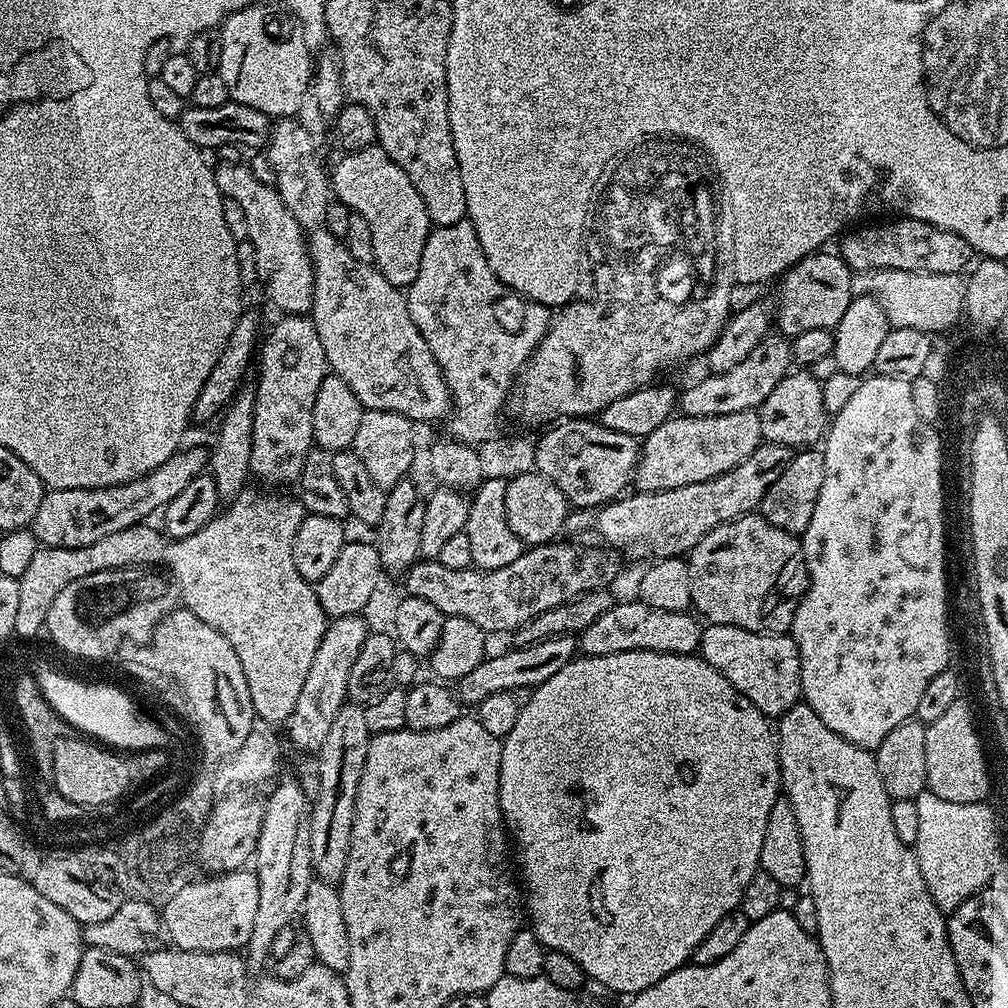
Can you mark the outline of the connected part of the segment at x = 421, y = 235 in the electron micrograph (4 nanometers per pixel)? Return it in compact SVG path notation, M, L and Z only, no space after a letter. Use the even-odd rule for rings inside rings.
M379 146L363 148L357 152L341 155L341 160L330 168L330 192L337 200L348 207L355 215L366 218L370 225L370 234L374 238L375 268L395 288L407 290L418 278L418 266L422 266L422 250L426 246L426 238L430 231L430 221L426 214L426 202L422 202L422 194L414 190L414 182L406 178L402 166L398 166Z

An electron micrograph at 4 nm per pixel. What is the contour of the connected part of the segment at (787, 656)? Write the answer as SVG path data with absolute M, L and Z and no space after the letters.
M708 624L700 633L698 652L704 657L707 664L714 666L714 670L718 670L718 674L722 674L722 678L726 678L726 682L730 682L730 686L734 686L734 690L738 690L743 696L750 698L750 702L754 702L754 706L758 706L758 710L763 716L782 717L794 705L801 703L802 666L800 665L800 651L796 645L796 640L790 634L751 632L729 624Z

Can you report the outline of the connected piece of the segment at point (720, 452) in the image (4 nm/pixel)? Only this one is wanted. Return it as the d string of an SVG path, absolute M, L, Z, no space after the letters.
M756 410L706 418L673 415L672 419L662 422L658 430L643 437L640 460L636 463L635 487L641 492L661 492L713 480L750 458L761 443L762 426Z

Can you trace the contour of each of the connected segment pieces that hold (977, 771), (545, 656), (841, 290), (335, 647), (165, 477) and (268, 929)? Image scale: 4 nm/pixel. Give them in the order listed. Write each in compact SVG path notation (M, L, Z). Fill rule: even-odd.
M961 698L953 702L940 717L933 722L933 724L925 727L924 733L926 734L926 778L928 779L927 791L933 792L938 798L946 798L946 802L966 802L967 804L979 804L987 801L989 798L988 791L994 788L994 780L990 775L990 768L988 772L988 764L990 766L989 757L984 757L984 744L980 741L980 736L976 733L976 720L972 717L972 708L966 702L967 699Z
M575 635L555 636L549 640L537 640L535 644L515 646L509 652L500 652L497 656L489 655L481 664L474 666L470 674L455 681L454 691L464 706L475 706L482 703L490 694L499 692L519 693L520 688L531 690L537 688L546 678L554 678L562 666L577 659L578 640Z
M821 250L802 258L779 277L780 289L776 292L774 303L774 324L789 338L802 334L802 330L835 330L838 322L842 322L842 314L846 314L846 306L850 306L854 273L839 254L828 251Z
M363 615L335 617L325 627L322 642L318 642L314 662L310 662L306 683L302 685L302 694L298 694L298 702L294 702L294 710L286 725L293 746L304 752L319 753L322 741L330 731L338 710L342 710L348 700L350 670L354 667L358 654L362 654L362 642L366 642L370 631L370 625L364 619Z
M181 447L162 466L150 470L144 476L134 478L125 484L110 486L109 488L54 488L45 491L42 502L38 506L38 514L34 514L30 530L46 548L77 548L78 546L90 546L90 542L98 542L107 538L109 534L118 534L118 530L126 530L135 524L145 523L149 518L159 513L175 498L183 488L200 472L205 471L210 464L210 452L205 448Z
M292 778L292 780L282 781L269 796L266 796L264 821L254 853L254 871L258 878L258 911L254 917L254 931L250 933L246 945L246 960L249 965L255 966L255 964L262 963L264 959L267 961L274 937L283 928L289 927L293 923L292 919L300 916L300 907L306 898L306 886L310 886L310 882L314 879L312 859L310 858L310 830L306 819L309 812L310 808L303 796L299 779Z

